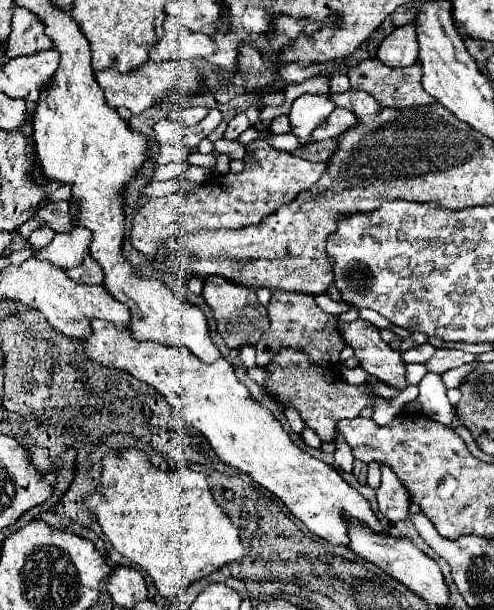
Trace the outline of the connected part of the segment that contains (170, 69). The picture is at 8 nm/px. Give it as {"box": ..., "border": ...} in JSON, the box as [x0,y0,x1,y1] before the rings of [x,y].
{"box":[94,59,208,115],"border":[[[188,59],[182,63],[172,63],[172,61],[146,61],[142,63],[138,69],[130,71],[130,73],[118,73],[118,71],[96,71],[94,77],[100,85],[100,89],[104,91],[108,103],[112,107],[128,107],[134,115],[140,115],[144,109],[152,107],[154,101],[162,99],[164,95],[168,95],[172,91],[172,87],[176,87],[178,83],[184,83],[188,89],[196,89],[200,85],[200,69],[208,67],[204,59]]]}

